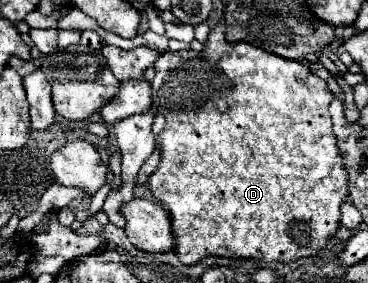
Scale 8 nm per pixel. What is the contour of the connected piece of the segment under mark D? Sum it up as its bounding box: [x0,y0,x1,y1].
[148,18,348,264]

